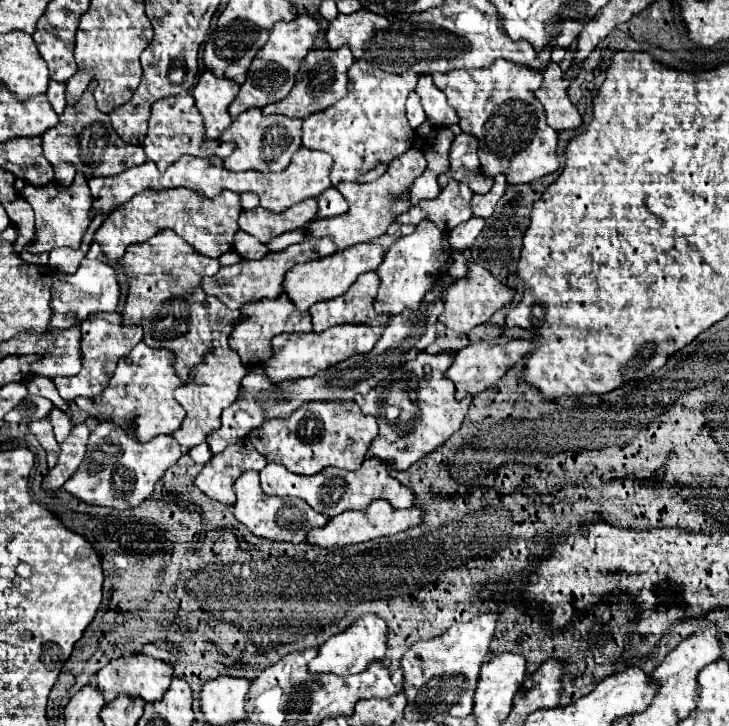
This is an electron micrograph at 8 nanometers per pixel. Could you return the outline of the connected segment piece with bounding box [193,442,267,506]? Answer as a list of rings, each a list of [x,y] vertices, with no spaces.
[[[237,442],[217,456],[213,456],[203,470],[197,474],[193,484],[211,500],[217,500],[221,504],[235,504],[235,492],[233,484],[235,480],[249,472],[261,472],[267,466],[267,460],[263,454],[259,454],[253,444],[249,442]]]

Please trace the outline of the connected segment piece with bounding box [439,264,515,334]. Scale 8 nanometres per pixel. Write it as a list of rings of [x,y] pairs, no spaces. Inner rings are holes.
[[[469,264],[469,276],[453,280],[447,286],[447,290],[441,294],[441,300],[445,304],[445,310],[439,316],[439,322],[443,326],[455,330],[455,332],[465,334],[471,328],[487,322],[499,308],[503,308],[505,304],[509,304],[513,300],[513,296],[515,296],[515,290],[503,286],[497,278],[493,278],[489,274],[489,270],[485,270],[479,264]]]

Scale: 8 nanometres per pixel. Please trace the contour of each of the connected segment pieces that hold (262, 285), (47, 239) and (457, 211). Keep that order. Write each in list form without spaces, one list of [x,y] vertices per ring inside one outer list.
[[[285,250],[267,254],[263,260],[241,260],[231,266],[221,266],[221,270],[213,278],[203,278],[201,288],[205,294],[219,298],[227,308],[239,310],[243,304],[253,300],[277,298],[281,294],[281,280],[293,268],[293,264],[285,266]]]
[[[79,174],[75,178],[75,182],[57,192],[57,188],[53,186],[45,186],[45,188],[25,188],[23,190],[23,198],[31,204],[33,212],[35,212],[35,240],[31,240],[31,246],[27,248],[29,252],[41,254],[41,252],[51,252],[53,248],[79,248],[81,246],[81,238],[91,222],[89,218],[89,208],[93,204],[91,196],[89,196],[89,186],[87,180]]]
[[[447,184],[435,200],[423,200],[397,216],[397,224],[419,224],[421,220],[431,220],[439,230],[449,232],[457,224],[467,222],[471,218],[471,198],[473,194],[465,184]]]

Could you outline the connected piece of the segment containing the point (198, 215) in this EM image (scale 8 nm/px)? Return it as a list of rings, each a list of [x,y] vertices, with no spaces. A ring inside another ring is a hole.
[[[187,188],[177,190],[165,190],[165,192],[141,192],[133,196],[133,200],[125,202],[123,208],[113,212],[113,216],[107,216],[101,224],[101,228],[95,232],[95,242],[101,246],[103,254],[111,262],[119,262],[125,254],[125,246],[149,240],[159,230],[173,230],[177,236],[181,236],[185,242],[189,242],[197,252],[219,258],[225,252],[233,250],[233,236],[239,230],[237,218],[241,214],[239,194],[223,190],[213,200],[201,198],[195,192],[189,192]]]

